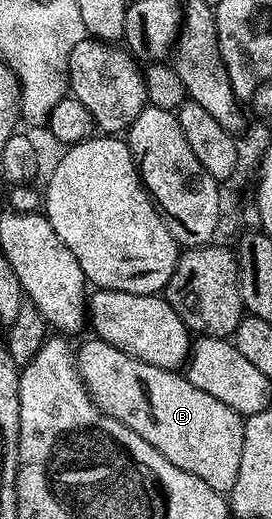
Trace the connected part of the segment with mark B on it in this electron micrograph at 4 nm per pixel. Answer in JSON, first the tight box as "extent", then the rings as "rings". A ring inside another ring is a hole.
{"extent":[73,339,244,495],"rings":[[[90,339],[84,343],[73,357],[73,368],[85,390],[87,397],[106,417],[117,419],[129,431],[141,435],[149,447],[161,451],[173,467],[181,467],[181,471],[189,471],[189,475],[197,475],[201,483],[213,487],[213,491],[230,495],[233,483],[237,483],[237,471],[241,471],[241,447],[243,446],[244,418],[233,407],[225,407],[221,399],[213,399],[201,391],[201,387],[193,387],[189,379],[173,369],[153,367],[117,347],[98,339]]]}

